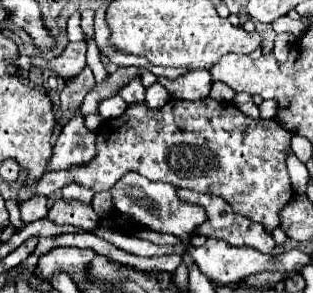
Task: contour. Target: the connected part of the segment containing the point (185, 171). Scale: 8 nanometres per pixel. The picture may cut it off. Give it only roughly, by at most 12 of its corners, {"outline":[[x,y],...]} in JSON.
{"outline":[[212,97],[130,105],[88,165],[22,185],[98,193],[128,171],[218,195],[272,233],[292,133]]}

